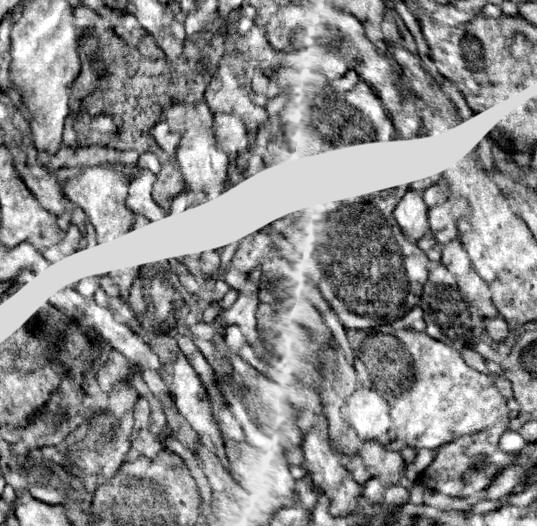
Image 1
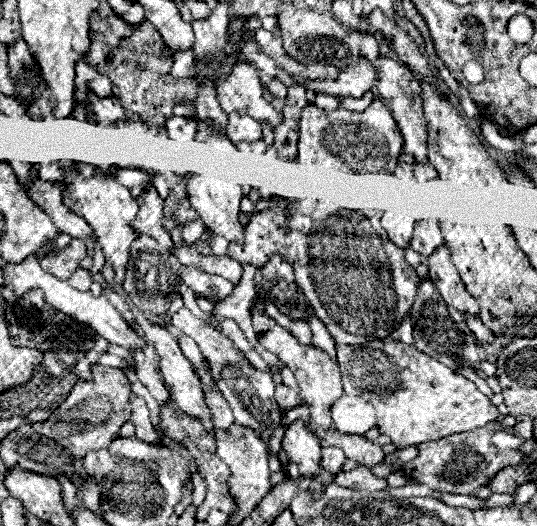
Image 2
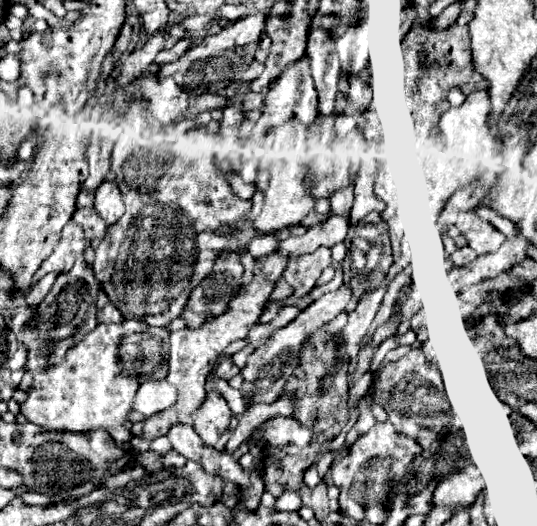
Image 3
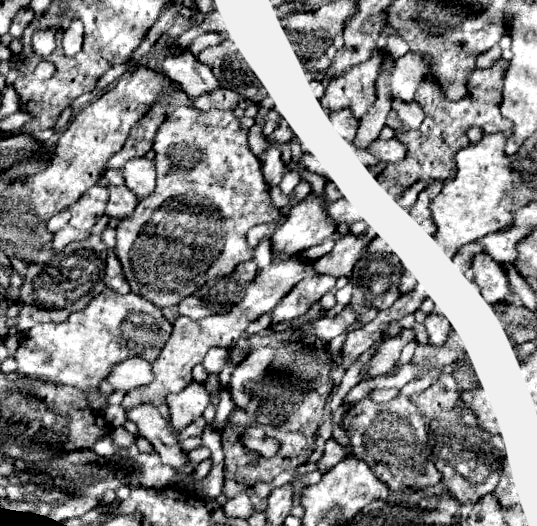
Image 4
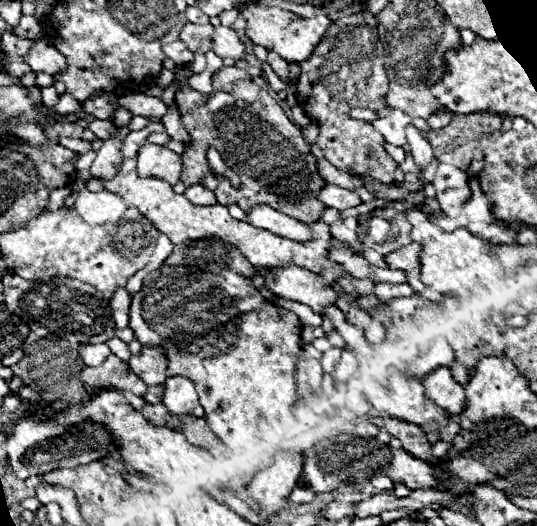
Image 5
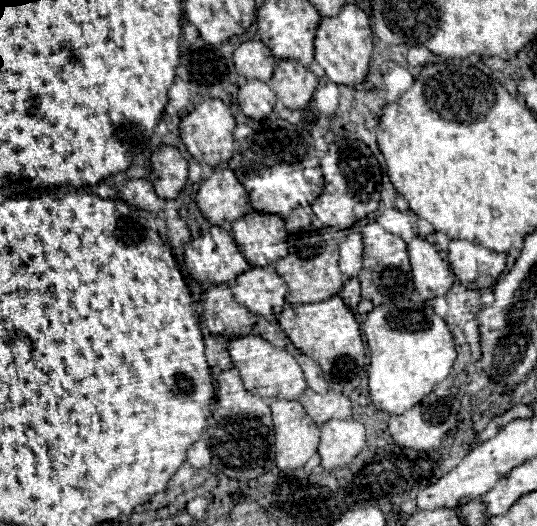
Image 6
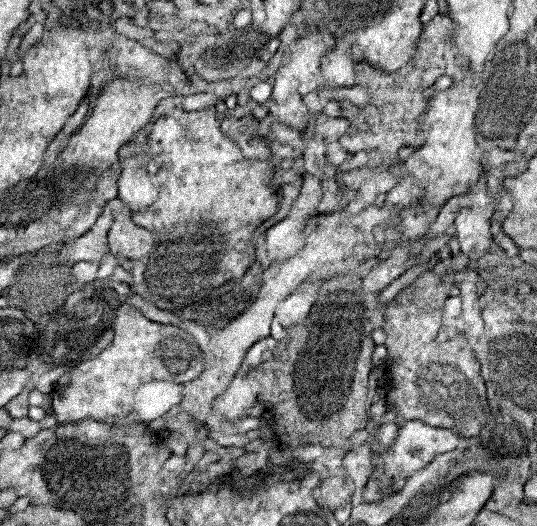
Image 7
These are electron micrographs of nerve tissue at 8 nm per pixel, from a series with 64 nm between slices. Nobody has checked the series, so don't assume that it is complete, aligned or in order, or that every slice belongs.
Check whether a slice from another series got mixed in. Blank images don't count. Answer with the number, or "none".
6

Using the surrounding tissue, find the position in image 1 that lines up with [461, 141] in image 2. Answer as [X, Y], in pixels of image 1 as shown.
[468, 167]

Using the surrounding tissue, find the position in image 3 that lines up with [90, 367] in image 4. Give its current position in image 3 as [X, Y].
[105, 402]

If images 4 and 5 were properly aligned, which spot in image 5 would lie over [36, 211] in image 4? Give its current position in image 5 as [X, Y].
[67, 388]

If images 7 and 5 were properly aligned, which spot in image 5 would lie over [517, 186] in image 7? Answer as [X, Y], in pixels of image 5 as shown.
[513, 207]

